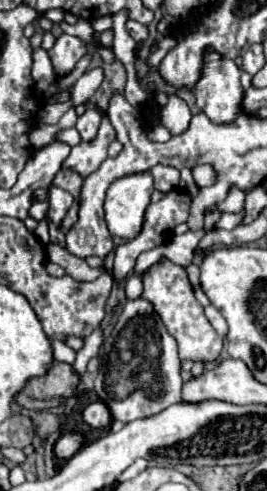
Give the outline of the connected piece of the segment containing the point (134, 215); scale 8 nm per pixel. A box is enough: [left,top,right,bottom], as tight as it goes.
[105,172,153,240]

